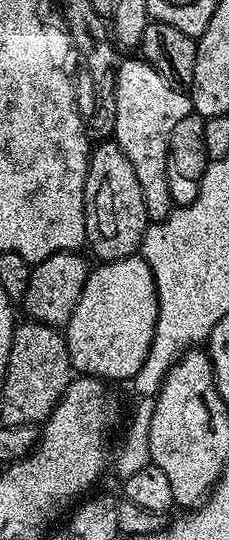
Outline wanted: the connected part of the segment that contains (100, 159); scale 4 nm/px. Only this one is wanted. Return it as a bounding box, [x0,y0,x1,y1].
[85,143,151,261]

